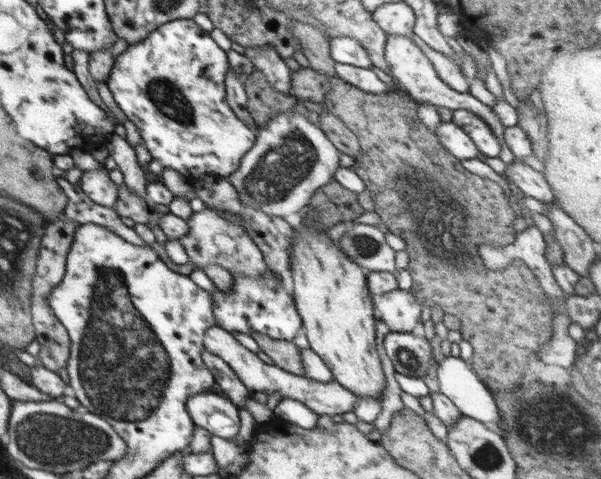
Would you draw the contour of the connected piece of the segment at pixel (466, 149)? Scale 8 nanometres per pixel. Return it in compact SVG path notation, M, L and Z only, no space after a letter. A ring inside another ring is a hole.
M450 122L438 123L435 130L440 144L458 160L478 158L480 151L474 141L457 124Z

